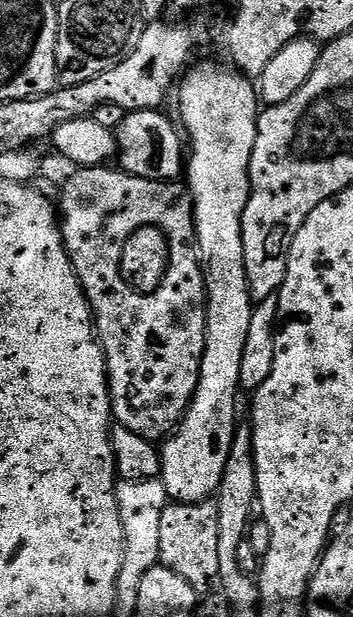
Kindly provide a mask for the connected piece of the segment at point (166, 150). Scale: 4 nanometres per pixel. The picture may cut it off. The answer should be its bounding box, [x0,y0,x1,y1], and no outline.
[116,109,185,182]

